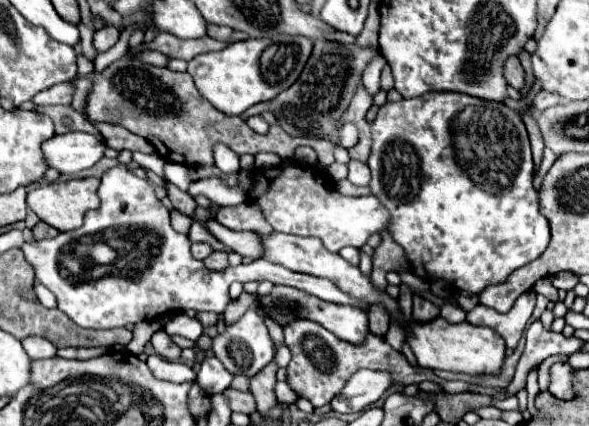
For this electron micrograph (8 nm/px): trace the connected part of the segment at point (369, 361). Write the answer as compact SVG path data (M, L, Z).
M293 320L291 324L283 326L285 344L289 346L293 358L287 366L287 384L293 392L307 398L313 406L325 406L335 398L345 382L359 370L359 368L373 368L373 370L389 370L395 372L397 384L413 384L413 382L433 381L441 384L446 380L438 378L433 372L415 372L405 356L393 350L383 338L369 338L361 346L347 344L331 334L327 328L313 320Z

